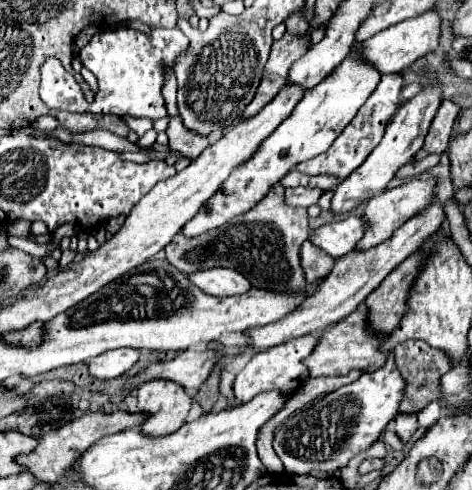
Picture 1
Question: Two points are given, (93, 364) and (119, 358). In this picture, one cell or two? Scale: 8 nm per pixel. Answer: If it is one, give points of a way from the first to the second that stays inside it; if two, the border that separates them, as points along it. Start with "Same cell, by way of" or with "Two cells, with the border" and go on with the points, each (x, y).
Same cell, by way of (105, 370)

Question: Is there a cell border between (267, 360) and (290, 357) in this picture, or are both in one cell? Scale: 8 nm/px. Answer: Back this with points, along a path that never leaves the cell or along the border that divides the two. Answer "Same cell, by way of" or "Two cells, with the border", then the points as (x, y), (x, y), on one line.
Same cell, by way of (280, 363)

